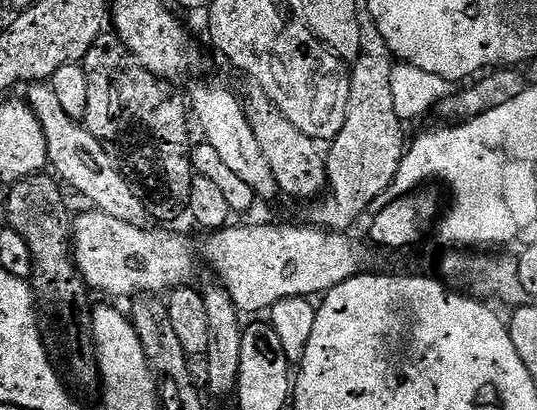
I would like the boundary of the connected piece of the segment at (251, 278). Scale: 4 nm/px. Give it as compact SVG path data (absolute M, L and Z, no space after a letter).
M231 224L225 230L215 230L206 242L206 258L212 269L218 273L217 281L225 286L232 296L236 308L243 315L258 316L269 311L280 300L289 298L310 298L324 296L336 284L355 278L358 274L369 271L371 247L365 241L357 242L346 232L323 230L317 226L237 226Z

